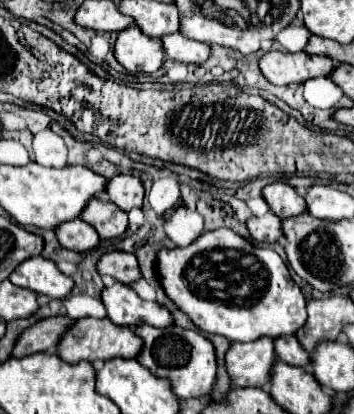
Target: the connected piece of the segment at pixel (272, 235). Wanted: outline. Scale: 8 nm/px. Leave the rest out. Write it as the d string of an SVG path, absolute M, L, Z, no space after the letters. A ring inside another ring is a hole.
M272 212L264 214L264 216L252 216L252 220L248 218L248 230L252 234L252 240L262 244L262 242L278 242L284 232L280 232L280 224L282 218L276 218Z

